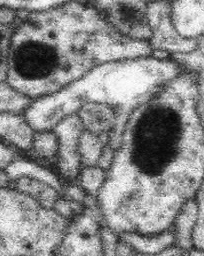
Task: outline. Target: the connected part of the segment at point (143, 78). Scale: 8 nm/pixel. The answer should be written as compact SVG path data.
M151 55L137 58L126 58L118 61L106 62L90 69L84 76L72 84L66 85L54 93L40 96L34 107L25 114L30 124L37 131L52 130L53 127L67 115L74 114L78 106L85 101L105 105L111 113L111 122L107 127L108 143L112 149L118 143L123 125L127 120L129 111L142 100L145 100L156 89L156 86L168 76L173 74L173 60L159 60Z

